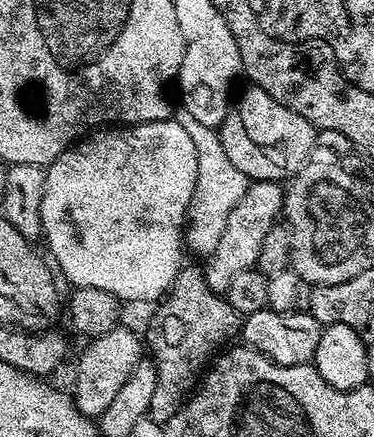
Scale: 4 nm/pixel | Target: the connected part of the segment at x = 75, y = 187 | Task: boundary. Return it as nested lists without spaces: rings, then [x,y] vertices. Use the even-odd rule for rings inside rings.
[[[182,121],[140,122],[127,124],[122,128],[99,128],[88,133],[82,140],[76,141],[57,160],[46,167],[45,196],[41,200],[41,220],[43,221],[43,238],[55,257],[54,265],[72,283],[72,287],[101,288],[101,292],[109,292],[117,296],[120,303],[155,302],[158,303],[170,291],[171,285],[179,275],[180,266],[184,265],[185,243],[184,229],[187,220],[187,209],[190,197],[193,196],[194,182],[197,180],[197,153],[192,137],[186,132]]]

